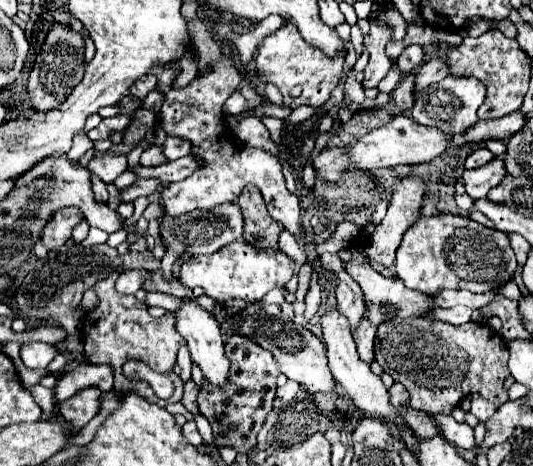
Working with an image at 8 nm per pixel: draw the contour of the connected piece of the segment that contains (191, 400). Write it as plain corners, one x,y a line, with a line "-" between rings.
185,381
183,383
183,397
181,397
181,403
185,405
185,409
193,415
199,415
199,405
197,405
197,395
199,395
199,389
193,381

